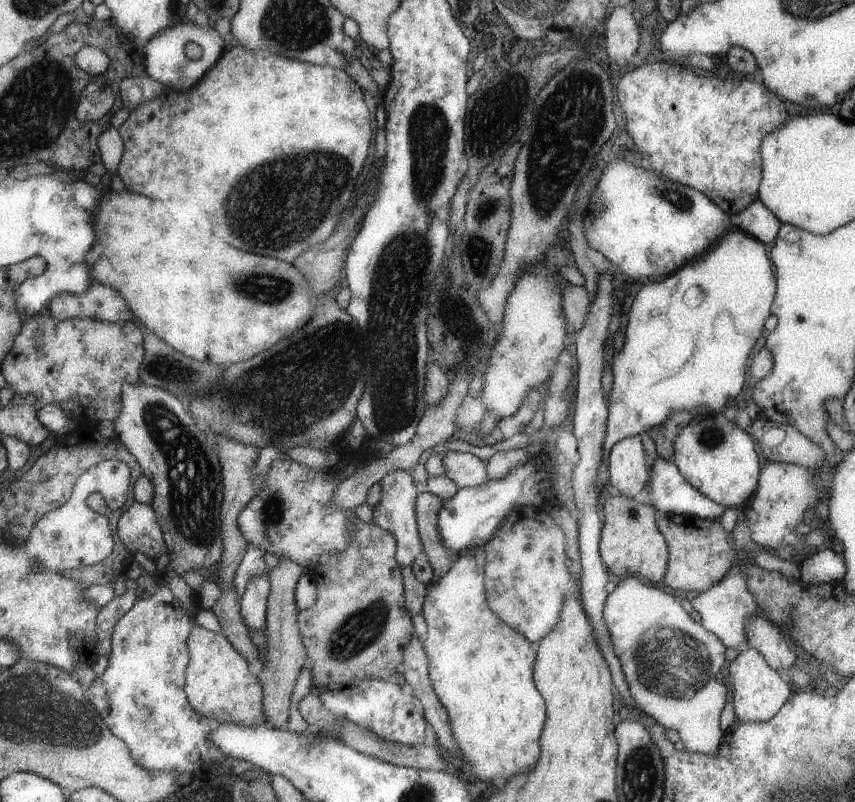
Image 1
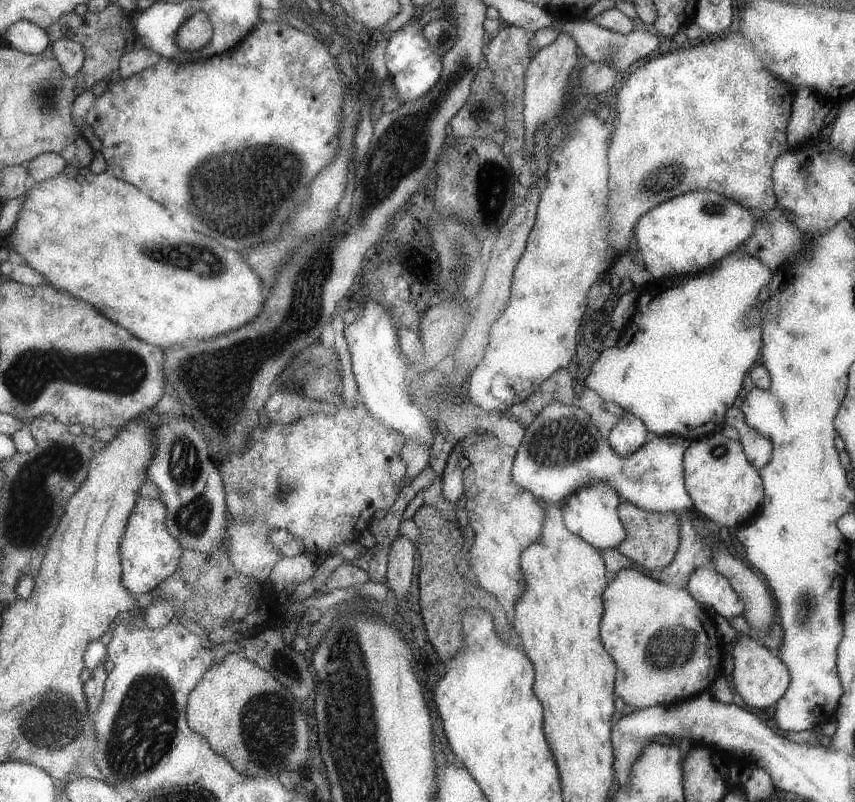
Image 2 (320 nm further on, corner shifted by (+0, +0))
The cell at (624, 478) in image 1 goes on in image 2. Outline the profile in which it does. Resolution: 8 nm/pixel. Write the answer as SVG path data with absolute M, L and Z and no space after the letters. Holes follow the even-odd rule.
M630 412L617 419L608 434L609 446L619 455L628 455L645 444L647 429L644 422Z

